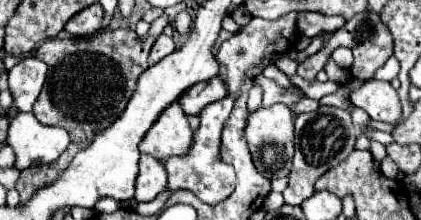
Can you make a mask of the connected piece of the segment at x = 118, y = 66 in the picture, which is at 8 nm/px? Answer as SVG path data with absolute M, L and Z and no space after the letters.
M159 16L143 38L139 38L133 30L119 28L85 38L51 38L35 50L35 56L49 66L49 74L37 102L33 104L33 114L47 126L65 128L71 134L71 144L55 162L29 166L21 172L21 178L17 182L21 204L29 202L29 198L33 198L37 190L53 184L67 170L71 158L77 152L85 150L85 146L93 142L97 132L101 132L121 116L121 110L125 110L129 98L133 96L133 90L137 88L137 78L149 68L147 58L151 44L167 24L167 16Z

